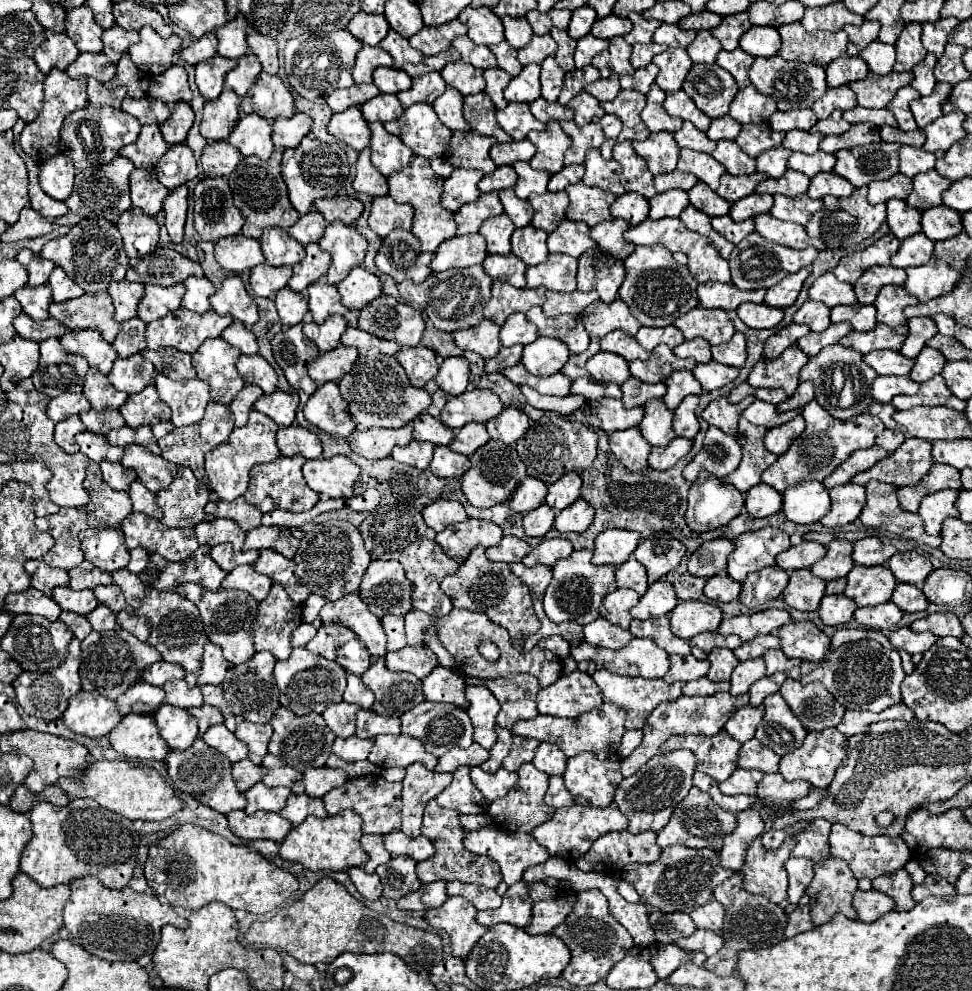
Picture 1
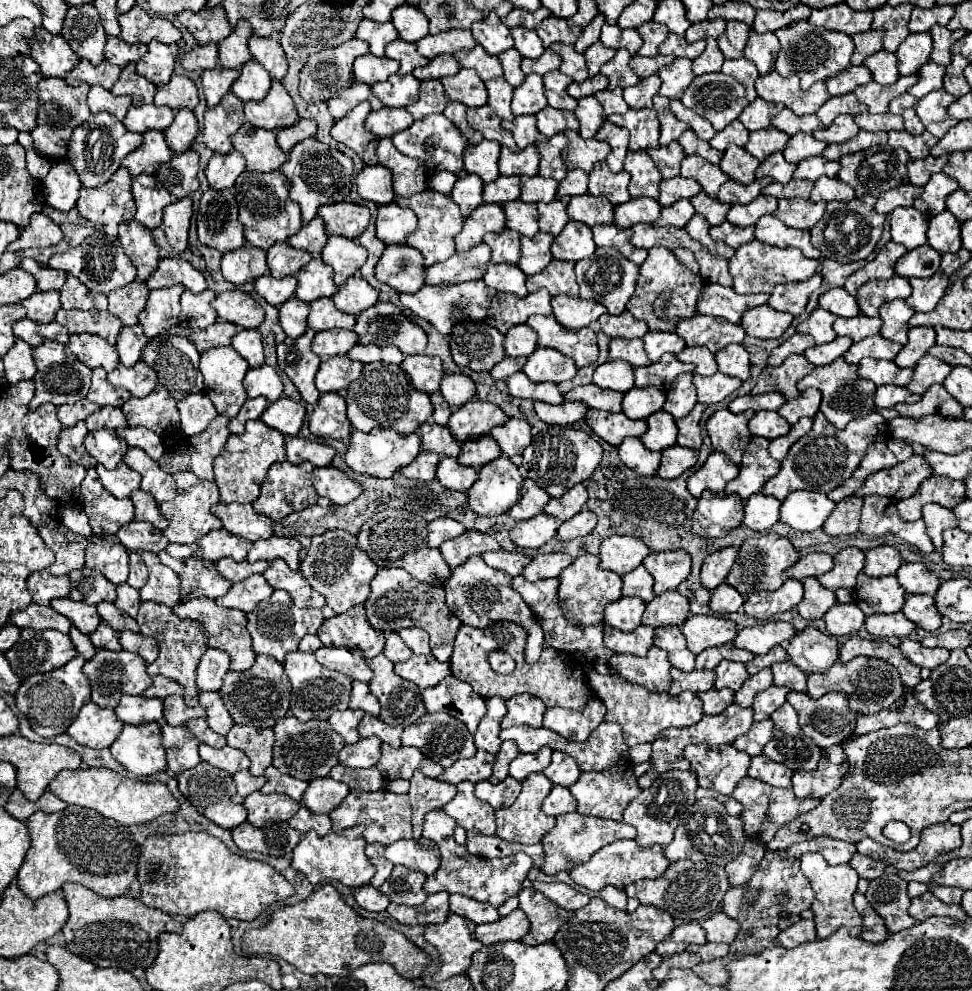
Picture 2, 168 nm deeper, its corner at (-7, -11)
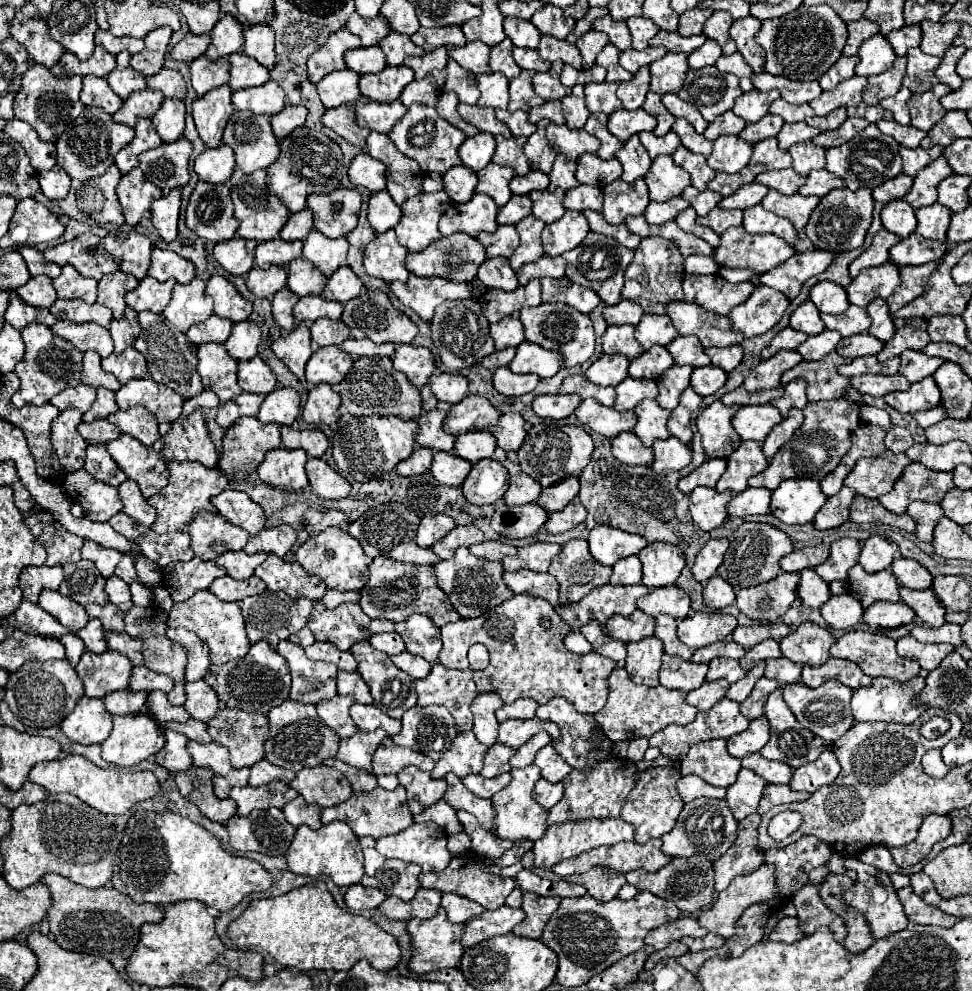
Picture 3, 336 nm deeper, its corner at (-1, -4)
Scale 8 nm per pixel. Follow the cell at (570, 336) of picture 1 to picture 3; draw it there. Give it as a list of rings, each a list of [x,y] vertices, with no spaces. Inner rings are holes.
[[[562,302],[540,304],[536,308],[520,310],[520,320],[526,328],[526,340],[560,352],[564,358],[564,366],[584,364],[594,354],[594,328],[588,314],[582,314]]]

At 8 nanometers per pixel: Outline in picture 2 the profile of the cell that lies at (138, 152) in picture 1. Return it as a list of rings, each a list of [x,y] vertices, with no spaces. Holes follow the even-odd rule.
[[[150,131],[144,133],[144,141],[142,145],[126,155],[122,159],[122,167],[126,167],[132,177],[136,175],[156,175],[162,163],[168,163],[174,157],[174,153],[168,149],[166,141],[164,141],[164,133],[162,131]]]

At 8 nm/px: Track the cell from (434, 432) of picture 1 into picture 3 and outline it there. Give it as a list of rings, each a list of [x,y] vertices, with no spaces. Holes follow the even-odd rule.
[[[432,410],[432,412],[426,412],[418,418],[418,434],[416,434],[416,442],[420,446],[426,446],[426,448],[432,448],[432,450],[444,450],[444,452],[450,452],[454,448],[454,436],[452,434],[446,434],[444,428],[442,428],[442,422],[446,418],[446,410]]]

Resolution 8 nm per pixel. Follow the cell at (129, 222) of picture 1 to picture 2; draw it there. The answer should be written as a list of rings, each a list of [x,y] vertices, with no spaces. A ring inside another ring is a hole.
[[[128,221],[120,225],[118,239],[126,255],[132,259],[134,267],[138,269],[138,277],[146,279],[158,267],[158,261],[160,261],[158,245],[154,241],[152,231],[138,221]]]

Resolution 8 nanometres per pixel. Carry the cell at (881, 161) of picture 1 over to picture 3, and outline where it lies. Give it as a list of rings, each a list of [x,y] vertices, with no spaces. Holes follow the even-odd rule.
[[[868,124],[852,140],[844,142],[842,146],[826,150],[826,170],[840,176],[846,182],[846,188],[850,188],[850,190],[858,190],[858,188],[872,190],[878,184],[882,184],[884,180],[896,178],[902,172],[902,160],[900,160],[898,148],[900,148],[900,144],[894,138],[880,134],[876,124]]]

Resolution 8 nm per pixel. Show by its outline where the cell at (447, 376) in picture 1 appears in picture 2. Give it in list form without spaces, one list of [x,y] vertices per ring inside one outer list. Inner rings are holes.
[[[462,373],[444,375],[440,383],[440,393],[450,405],[450,409],[460,409],[464,403],[476,399],[476,383]]]

